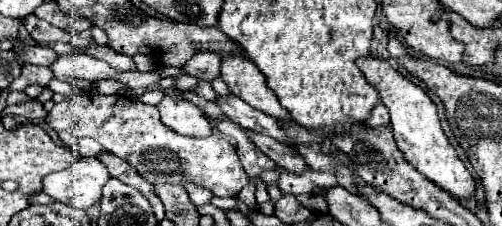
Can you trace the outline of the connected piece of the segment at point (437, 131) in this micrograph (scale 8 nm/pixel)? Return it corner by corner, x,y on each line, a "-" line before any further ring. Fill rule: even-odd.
366,56
358,58
358,68
366,74
366,80
380,92
380,100
390,110
390,128
394,130
394,140
398,144
398,150
404,154
404,158
422,172
428,180
438,184
442,190
450,192
458,200
466,200
474,194
474,178
458,158
456,148
448,142
440,118
436,112
436,104
430,100
430,96
416,86
414,82
406,80
398,70
394,70
384,58
380,56

